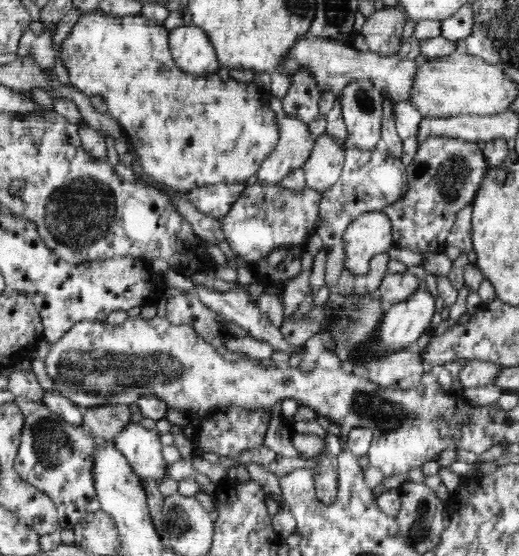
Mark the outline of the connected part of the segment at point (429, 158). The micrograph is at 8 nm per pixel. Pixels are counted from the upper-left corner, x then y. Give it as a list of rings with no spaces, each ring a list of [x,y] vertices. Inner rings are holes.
[[[428,136],[414,160],[405,166],[406,194],[382,209],[392,225],[393,244],[418,253],[441,250],[458,212],[474,202],[488,168],[477,143],[457,137]]]

